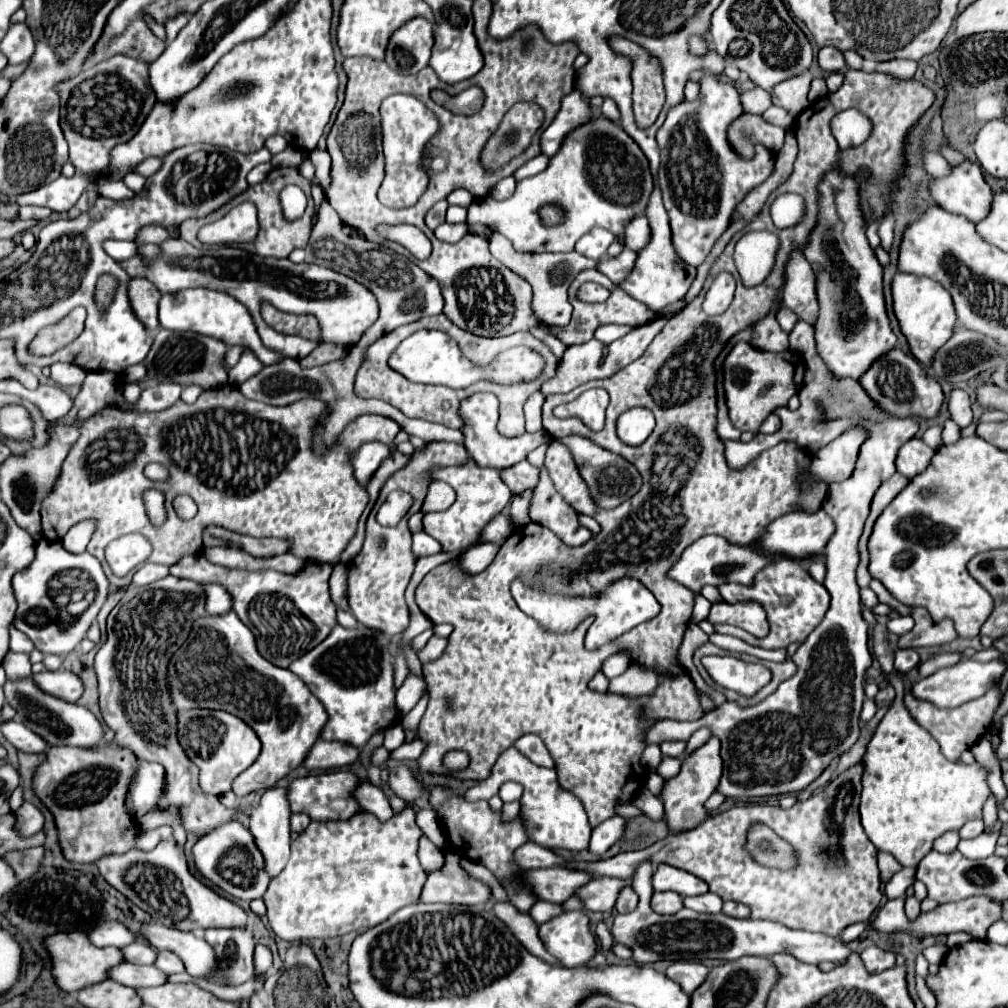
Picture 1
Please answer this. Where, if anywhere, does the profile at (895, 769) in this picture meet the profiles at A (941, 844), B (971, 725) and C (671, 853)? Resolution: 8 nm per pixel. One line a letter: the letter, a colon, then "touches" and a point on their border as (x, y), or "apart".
A: touches (943, 834)
B: touches (927, 731)
C: touches (858, 810)

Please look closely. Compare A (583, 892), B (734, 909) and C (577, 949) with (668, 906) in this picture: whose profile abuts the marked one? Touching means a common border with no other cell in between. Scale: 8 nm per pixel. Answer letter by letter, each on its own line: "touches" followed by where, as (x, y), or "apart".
A: apart
B: apart
C: apart

